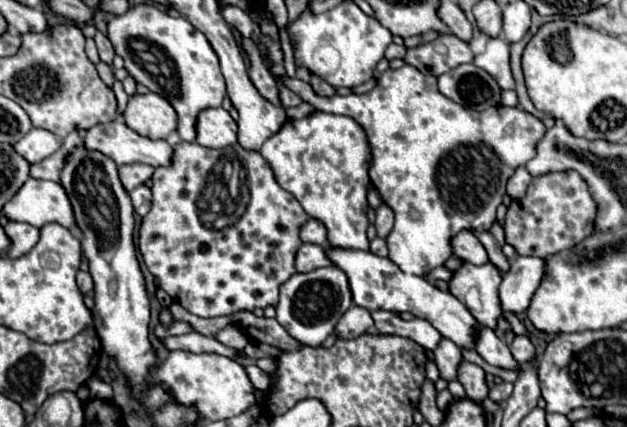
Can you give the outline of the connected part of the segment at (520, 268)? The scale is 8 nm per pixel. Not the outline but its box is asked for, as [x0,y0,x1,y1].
[500,256,544,314]

